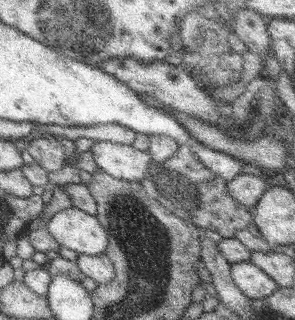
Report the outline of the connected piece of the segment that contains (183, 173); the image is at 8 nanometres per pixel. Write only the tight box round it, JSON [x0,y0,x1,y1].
[149,146,253,238]

